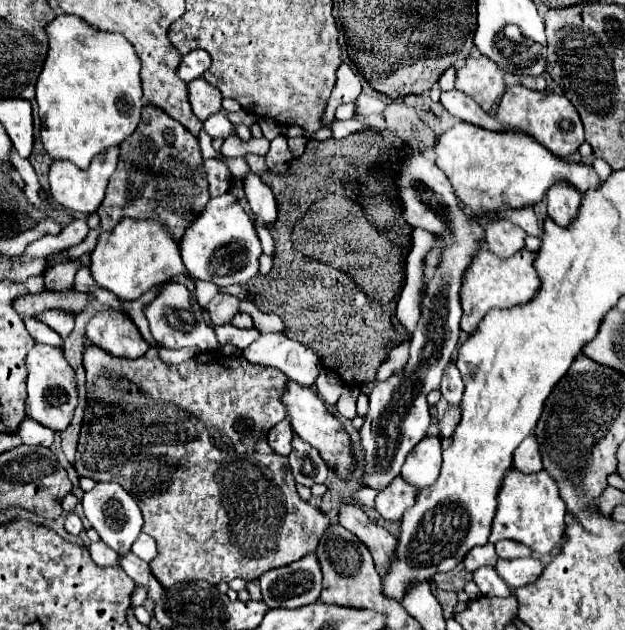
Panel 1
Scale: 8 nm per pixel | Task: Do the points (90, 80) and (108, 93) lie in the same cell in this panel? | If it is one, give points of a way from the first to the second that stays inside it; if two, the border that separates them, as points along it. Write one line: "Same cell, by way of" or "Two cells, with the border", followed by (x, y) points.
Same cell, by way of (99, 88)

